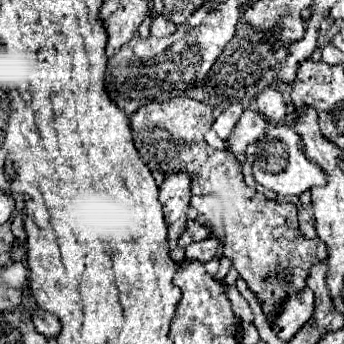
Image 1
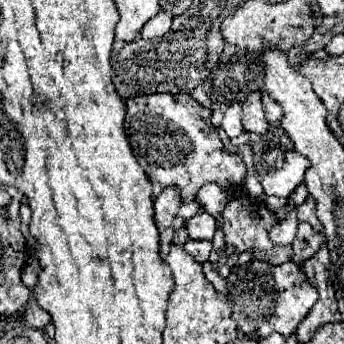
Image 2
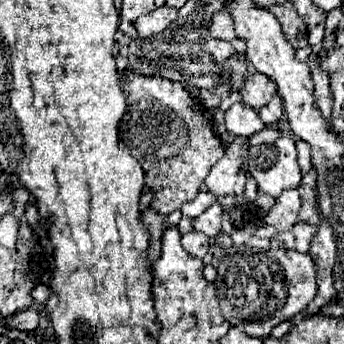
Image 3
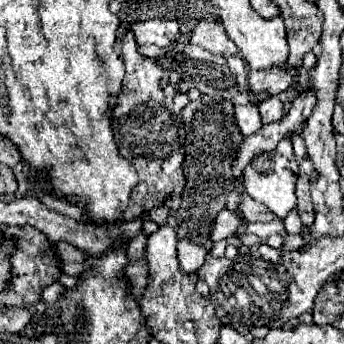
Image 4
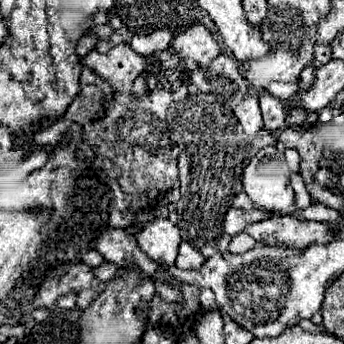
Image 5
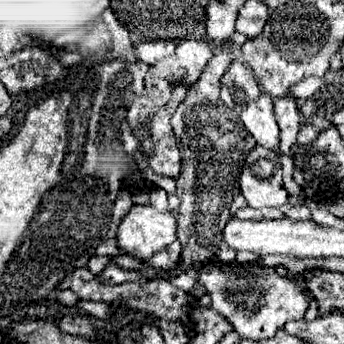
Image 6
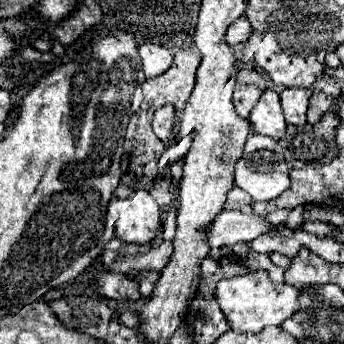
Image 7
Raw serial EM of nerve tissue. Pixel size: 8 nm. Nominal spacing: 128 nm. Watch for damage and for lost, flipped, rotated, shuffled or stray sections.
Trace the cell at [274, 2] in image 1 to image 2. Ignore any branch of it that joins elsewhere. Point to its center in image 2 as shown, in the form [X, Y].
[286, 26]

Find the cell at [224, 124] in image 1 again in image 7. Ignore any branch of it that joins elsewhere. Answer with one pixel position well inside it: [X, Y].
[268, 119]

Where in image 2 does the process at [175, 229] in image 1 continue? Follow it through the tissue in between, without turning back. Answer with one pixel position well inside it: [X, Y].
[166, 207]

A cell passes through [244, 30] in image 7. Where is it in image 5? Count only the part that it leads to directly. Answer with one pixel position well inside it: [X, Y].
[254, 3]

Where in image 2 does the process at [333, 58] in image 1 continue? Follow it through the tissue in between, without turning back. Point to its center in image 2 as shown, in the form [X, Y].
[338, 46]

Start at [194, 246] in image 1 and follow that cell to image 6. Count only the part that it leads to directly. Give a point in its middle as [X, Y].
[163, 261]

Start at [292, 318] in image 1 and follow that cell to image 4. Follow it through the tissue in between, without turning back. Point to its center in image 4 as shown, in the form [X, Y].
[299, 275]

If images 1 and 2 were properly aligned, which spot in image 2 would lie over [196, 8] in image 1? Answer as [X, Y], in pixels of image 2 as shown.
[196, 8]

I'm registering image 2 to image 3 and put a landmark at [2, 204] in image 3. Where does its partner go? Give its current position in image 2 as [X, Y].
[2, 199]

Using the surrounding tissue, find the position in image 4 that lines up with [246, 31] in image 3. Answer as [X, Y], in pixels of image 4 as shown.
[246, 36]

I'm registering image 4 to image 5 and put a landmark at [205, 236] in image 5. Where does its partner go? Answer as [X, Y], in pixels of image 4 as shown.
[203, 236]

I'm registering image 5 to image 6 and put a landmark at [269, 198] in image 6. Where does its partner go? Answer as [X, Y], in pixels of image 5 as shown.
[272, 194]

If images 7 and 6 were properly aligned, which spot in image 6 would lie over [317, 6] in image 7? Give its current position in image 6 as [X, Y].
[316, 13]

